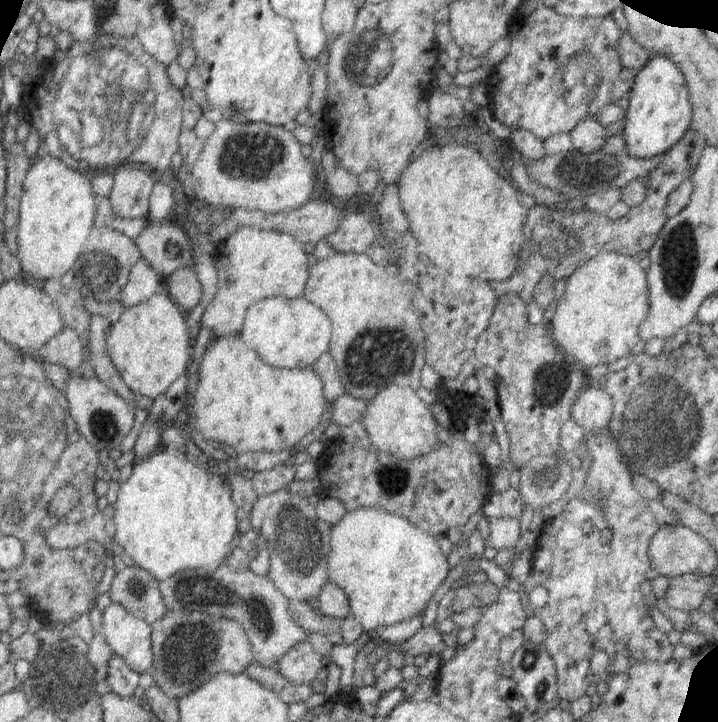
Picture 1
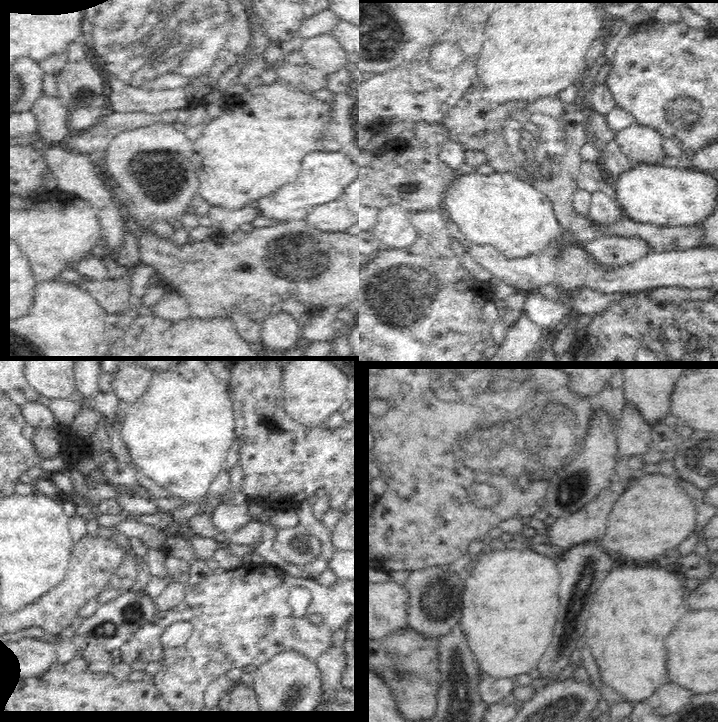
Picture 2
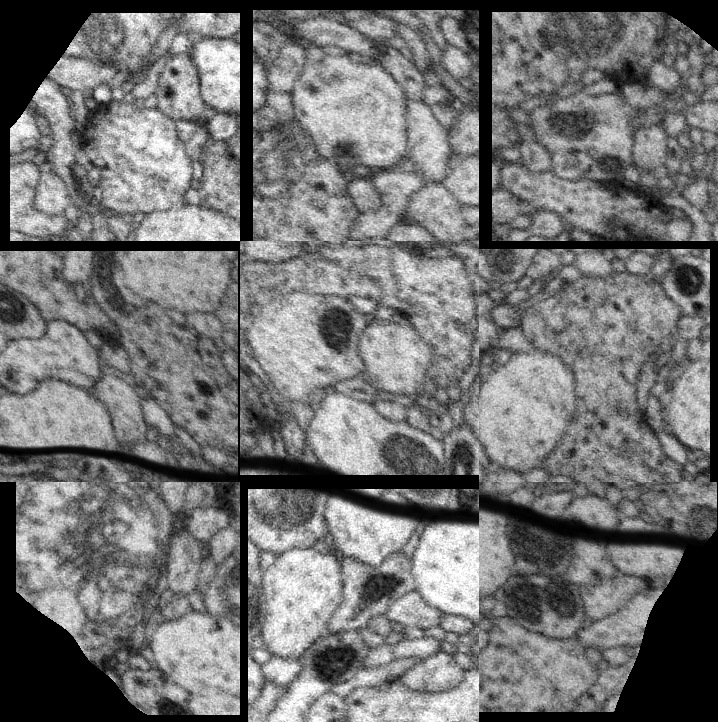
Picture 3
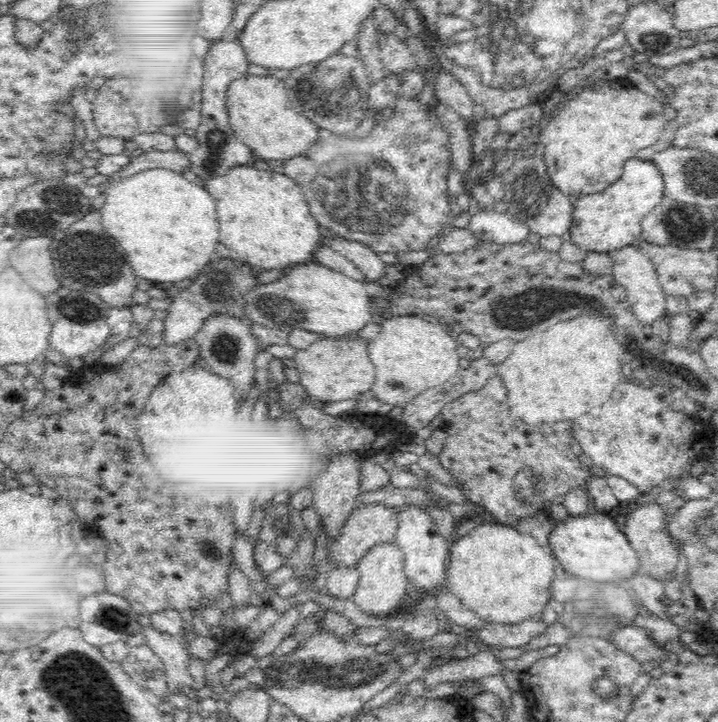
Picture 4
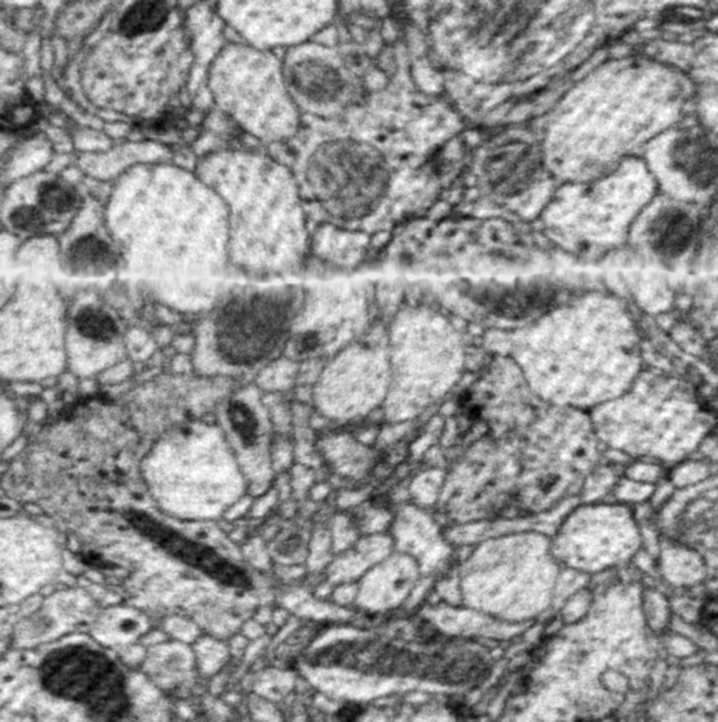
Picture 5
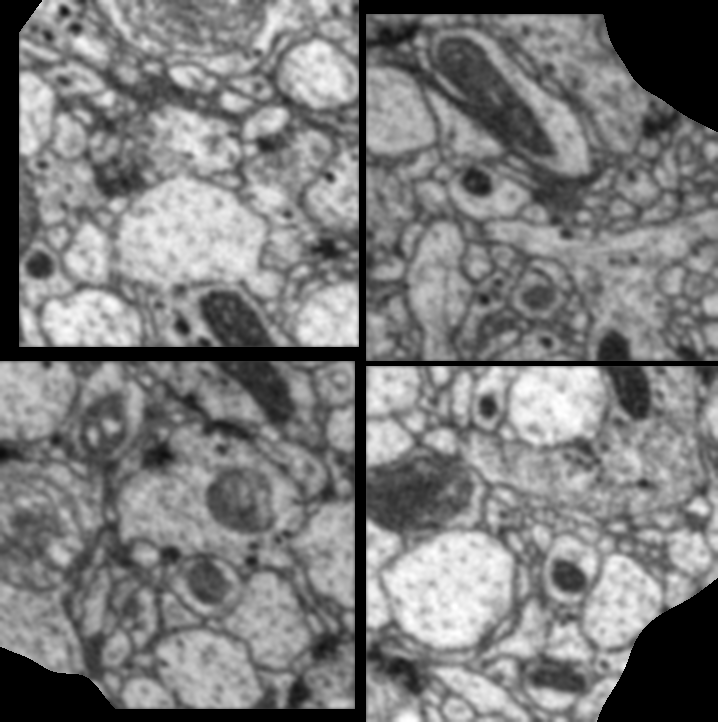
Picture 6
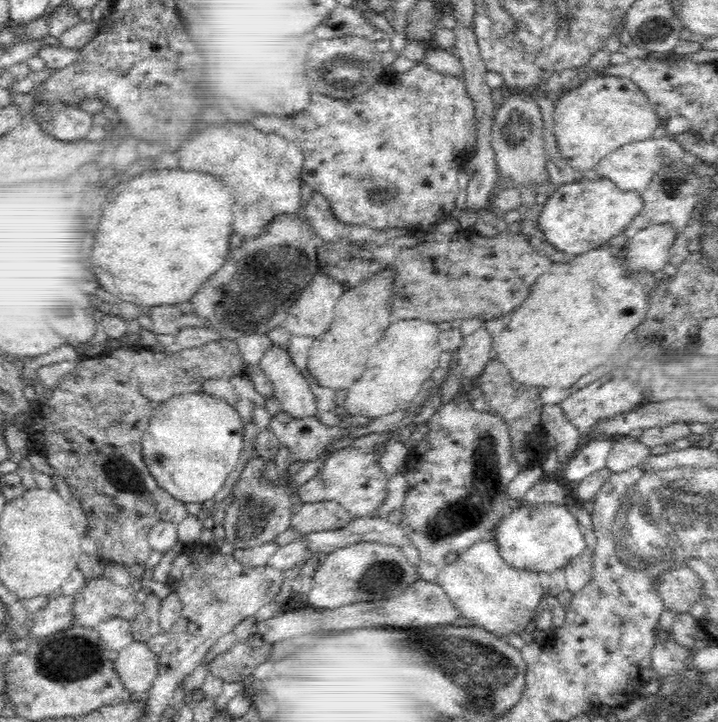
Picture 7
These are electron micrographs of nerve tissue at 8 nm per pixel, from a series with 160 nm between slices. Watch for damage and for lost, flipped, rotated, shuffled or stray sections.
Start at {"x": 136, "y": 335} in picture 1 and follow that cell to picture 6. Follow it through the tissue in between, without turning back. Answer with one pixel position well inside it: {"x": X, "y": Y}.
{"x": 269, "y": 616}

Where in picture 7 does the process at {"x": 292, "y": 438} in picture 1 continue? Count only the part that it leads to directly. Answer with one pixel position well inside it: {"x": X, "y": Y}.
{"x": 263, "y": 172}

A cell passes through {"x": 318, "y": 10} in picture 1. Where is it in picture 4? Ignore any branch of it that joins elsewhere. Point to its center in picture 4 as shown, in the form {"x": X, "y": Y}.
{"x": 612, "y": 220}

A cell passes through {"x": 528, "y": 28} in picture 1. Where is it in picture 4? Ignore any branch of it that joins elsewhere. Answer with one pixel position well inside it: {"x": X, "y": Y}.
{"x": 637, "y": 438}

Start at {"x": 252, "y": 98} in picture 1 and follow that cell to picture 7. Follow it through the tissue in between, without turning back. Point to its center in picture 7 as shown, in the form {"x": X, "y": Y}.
{"x": 611, "y": 111}

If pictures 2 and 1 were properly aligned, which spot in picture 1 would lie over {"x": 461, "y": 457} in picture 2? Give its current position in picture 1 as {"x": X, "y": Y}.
{"x": 19, "y": 515}

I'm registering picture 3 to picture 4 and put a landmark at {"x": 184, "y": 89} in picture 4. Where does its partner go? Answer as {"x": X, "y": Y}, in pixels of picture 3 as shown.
{"x": 348, "y": 685}

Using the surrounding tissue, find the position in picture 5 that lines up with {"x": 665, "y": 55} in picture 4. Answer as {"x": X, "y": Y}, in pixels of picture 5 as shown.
{"x": 694, "y": 34}

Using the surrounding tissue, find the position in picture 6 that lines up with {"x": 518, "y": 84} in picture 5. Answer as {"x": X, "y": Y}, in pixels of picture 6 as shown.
{"x": 61, "y": 472}

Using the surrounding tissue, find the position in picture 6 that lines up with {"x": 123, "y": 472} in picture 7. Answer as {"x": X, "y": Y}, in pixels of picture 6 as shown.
{"x": 638, "y": 415}

